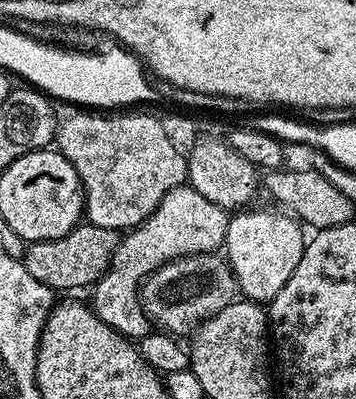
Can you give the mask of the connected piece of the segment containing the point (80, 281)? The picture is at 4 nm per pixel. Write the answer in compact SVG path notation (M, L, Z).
M81 223L62 239L46 239L33 241L24 250L22 258L26 271L53 291L60 289L84 289L95 285L97 279L110 267L110 259L114 255L121 234L115 229L98 227Z

